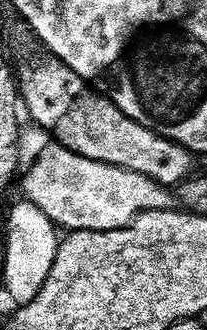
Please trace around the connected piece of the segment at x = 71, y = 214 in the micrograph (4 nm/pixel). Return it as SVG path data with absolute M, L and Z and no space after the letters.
M29 125L20 132L17 140L17 161L19 180L25 190L24 198L43 211L58 228L69 231L110 231L125 227L143 211L168 211L174 206L175 199L168 186L156 183L151 177L128 171L103 161L76 155L62 143L58 143L48 131L39 126Z

